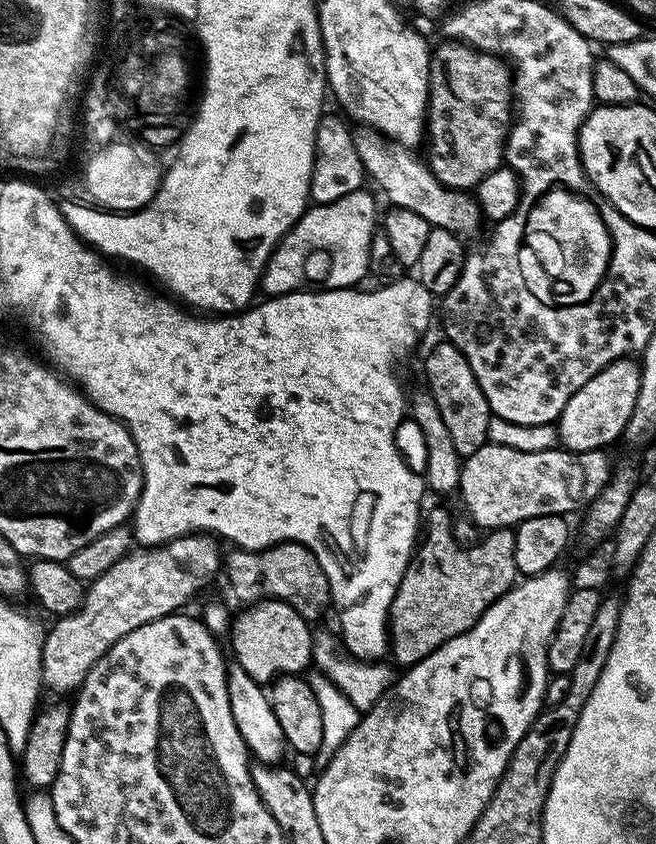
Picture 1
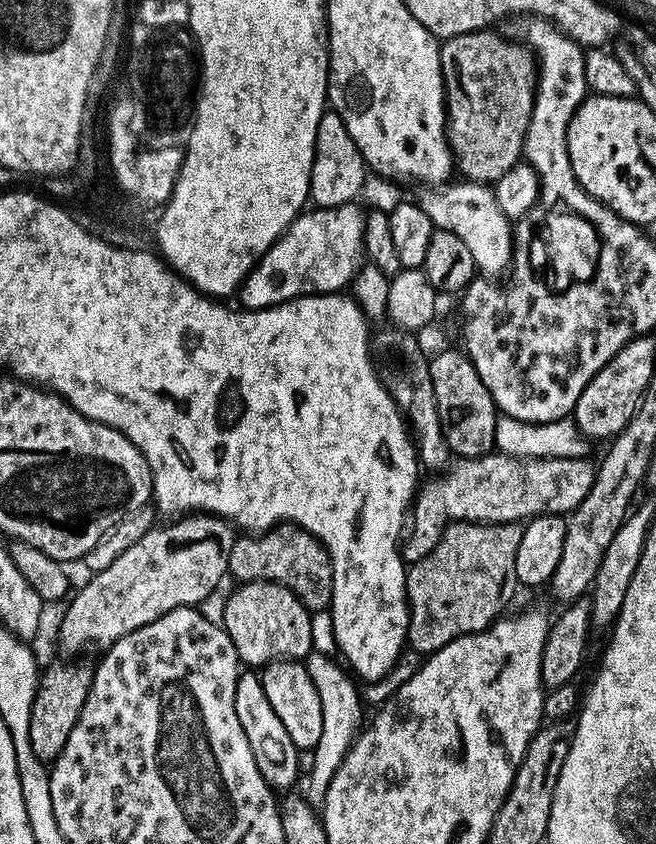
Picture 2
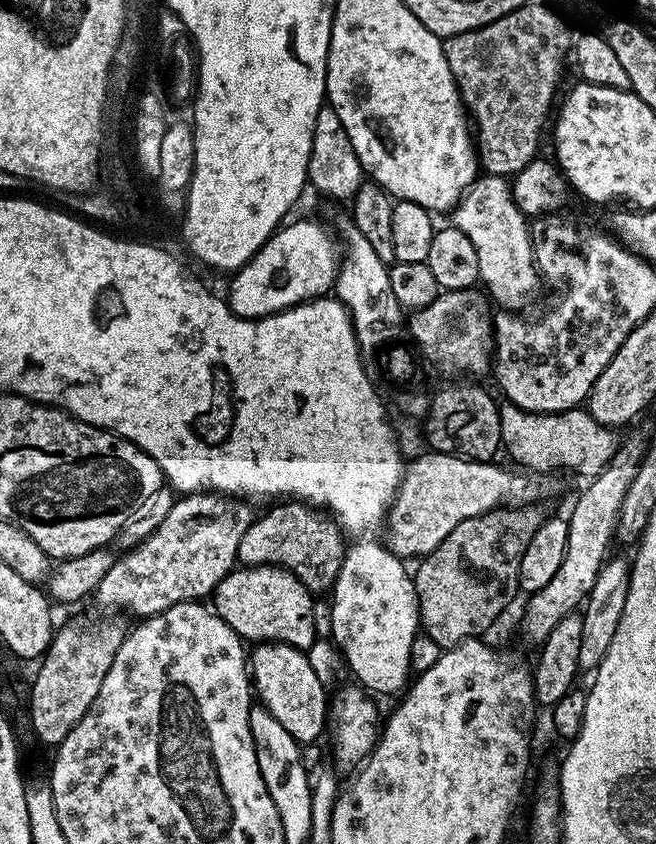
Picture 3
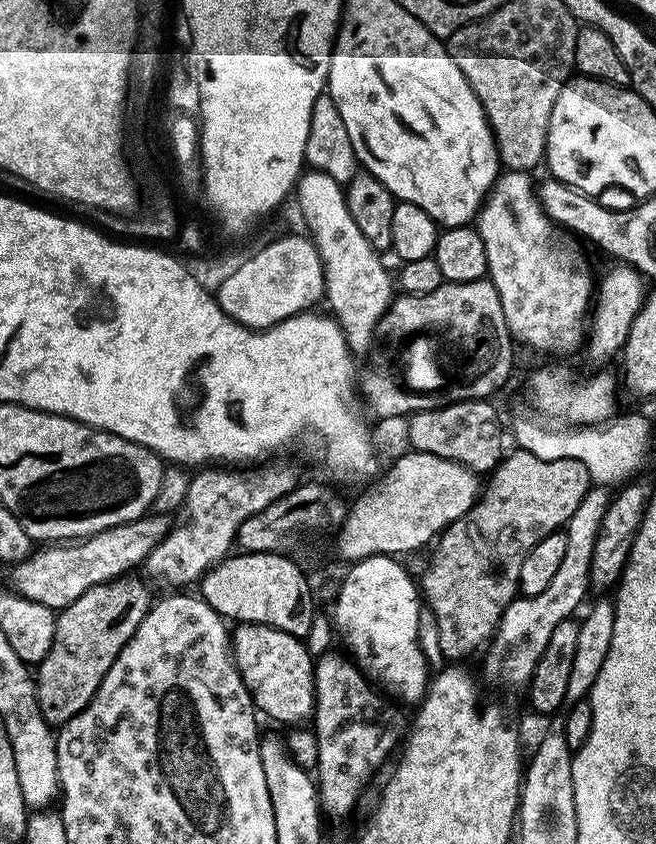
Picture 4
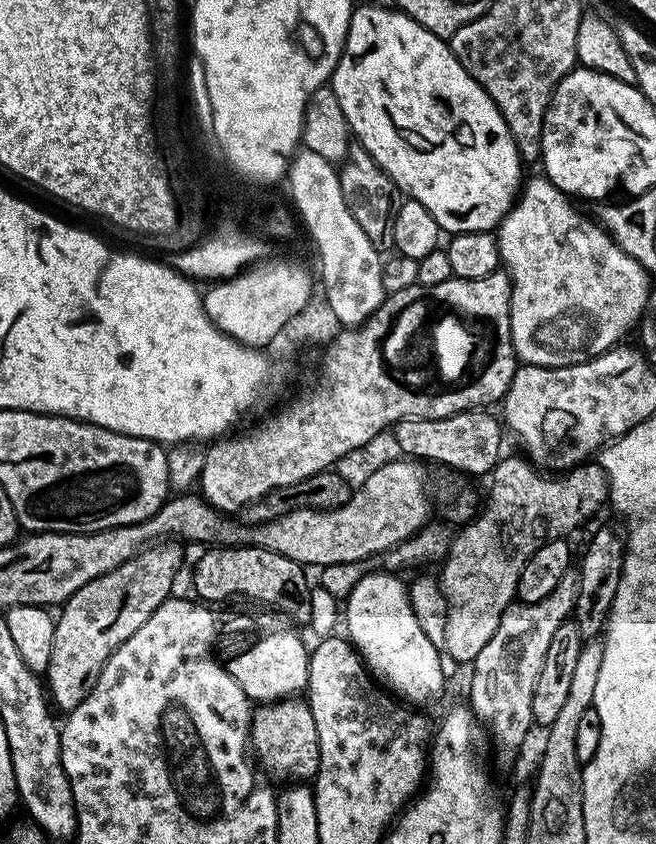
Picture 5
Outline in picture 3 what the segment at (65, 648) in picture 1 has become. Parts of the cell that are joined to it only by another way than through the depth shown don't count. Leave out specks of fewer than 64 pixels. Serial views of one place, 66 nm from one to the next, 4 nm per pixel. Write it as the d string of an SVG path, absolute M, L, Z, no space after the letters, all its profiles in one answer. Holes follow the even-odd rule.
M190 492L181 495L174 500L170 514L166 515L162 524L152 534L135 548L125 551L121 560L120 557L113 559L110 570L106 570L106 574L98 582L94 600L97 600L104 610L133 612L136 618L147 618L182 602L200 602L211 597L218 582L222 582L222 578L226 578L228 573L237 567L238 542L242 542L242 534L246 534L254 519L251 507L253 508L253 505L243 499L218 492Z

